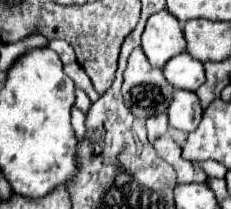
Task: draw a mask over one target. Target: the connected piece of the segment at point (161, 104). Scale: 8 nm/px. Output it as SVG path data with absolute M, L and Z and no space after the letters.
M136 48L128 58L122 94L128 110L138 118L164 114L172 102L174 88L166 82L162 68L154 68L146 54Z

